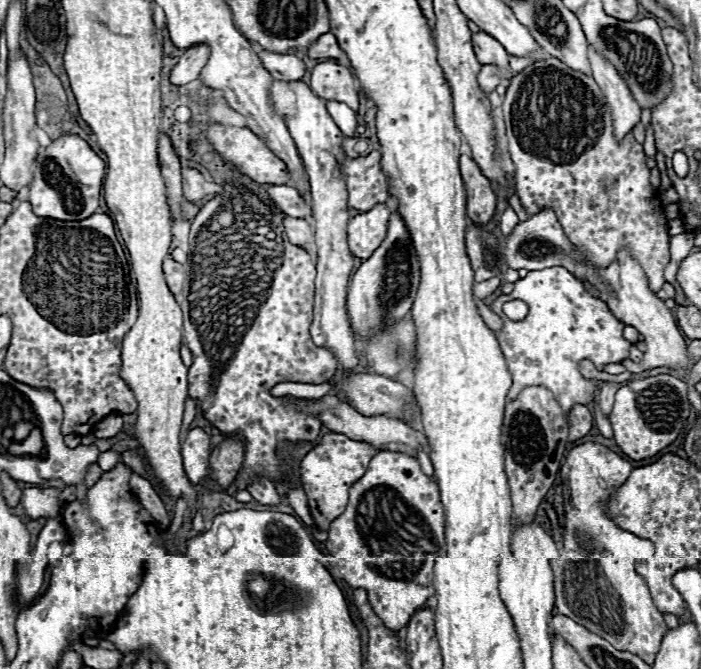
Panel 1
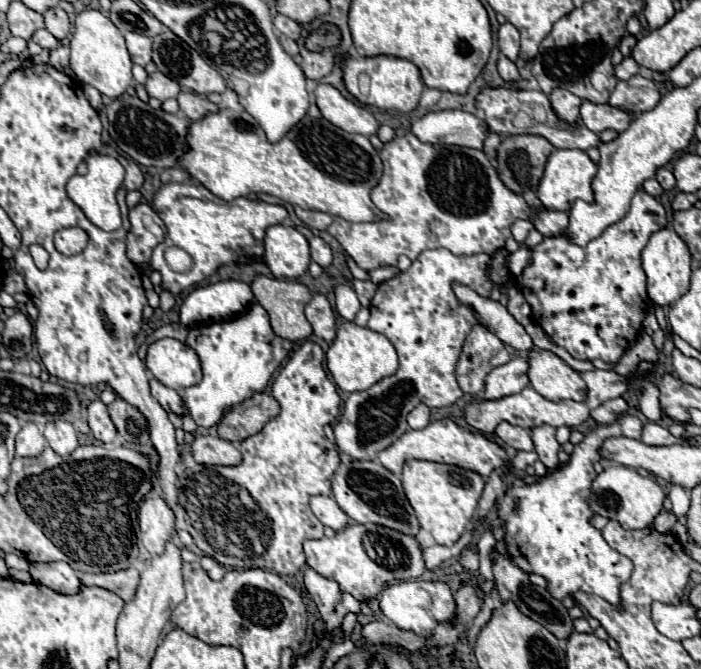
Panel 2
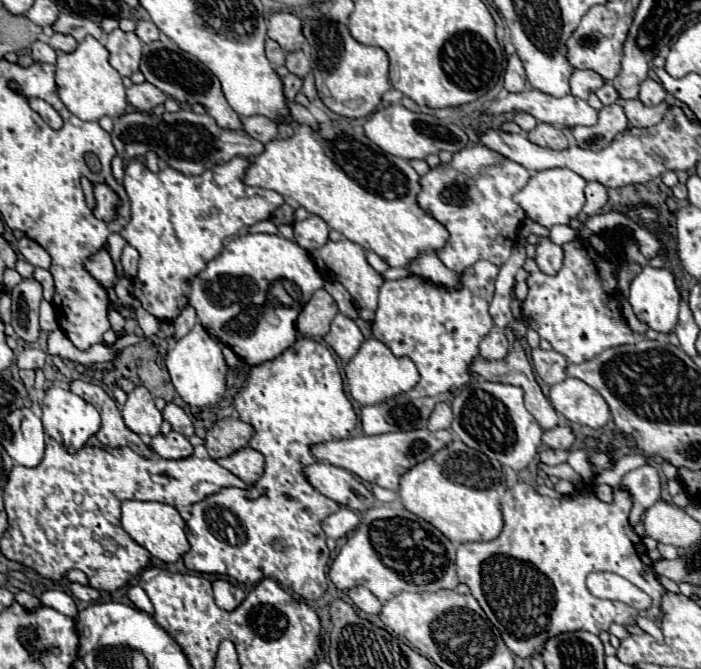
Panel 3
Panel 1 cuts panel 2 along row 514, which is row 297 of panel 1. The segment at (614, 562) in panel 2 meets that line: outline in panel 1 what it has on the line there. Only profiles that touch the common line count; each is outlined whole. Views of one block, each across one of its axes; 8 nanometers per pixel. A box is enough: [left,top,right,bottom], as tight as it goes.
[490,266,632,418]

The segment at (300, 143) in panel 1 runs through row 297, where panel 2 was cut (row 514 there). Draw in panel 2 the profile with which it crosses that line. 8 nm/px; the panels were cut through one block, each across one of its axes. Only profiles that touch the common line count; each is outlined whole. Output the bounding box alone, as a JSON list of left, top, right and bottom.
[310,496,350,530]

